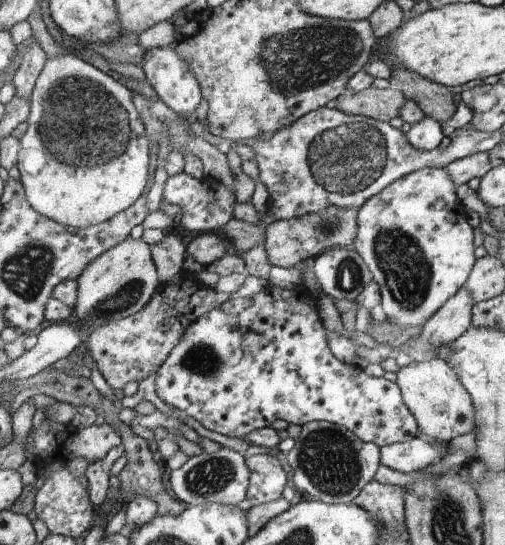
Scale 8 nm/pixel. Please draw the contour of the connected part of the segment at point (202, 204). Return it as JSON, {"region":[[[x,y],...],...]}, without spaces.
{"region":[[[185,172],[169,176],[165,181],[163,198],[170,203],[180,205],[184,212],[180,223],[190,232],[198,232],[198,234],[222,232],[226,224],[235,219],[234,206],[237,203],[235,192],[228,184],[218,180],[210,178],[198,180]]]}

